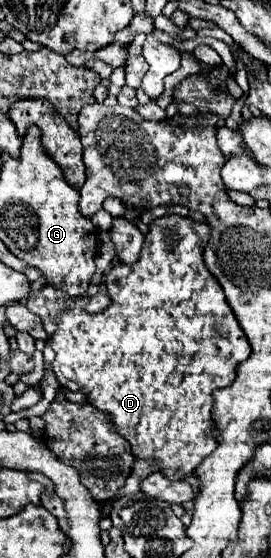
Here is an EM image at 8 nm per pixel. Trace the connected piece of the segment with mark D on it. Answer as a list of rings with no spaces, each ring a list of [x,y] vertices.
[[[159,218],[149,224],[139,262],[117,262],[105,274],[105,286],[111,296],[109,308],[97,314],[67,310],[61,314],[51,346],[55,350],[53,372],[61,386],[81,390],[95,408],[107,412],[119,434],[131,440],[133,454],[143,460],[155,460],[161,472],[171,480],[189,476],[195,466],[217,448],[217,430],[213,420],[213,390],[229,386],[235,370],[251,354],[243,334],[217,278],[203,262],[203,250],[211,238],[211,226],[175,218]]]

